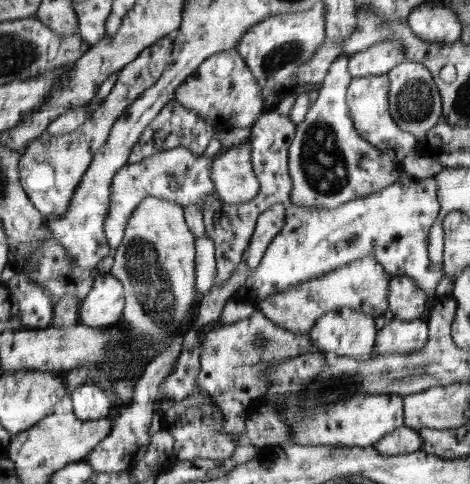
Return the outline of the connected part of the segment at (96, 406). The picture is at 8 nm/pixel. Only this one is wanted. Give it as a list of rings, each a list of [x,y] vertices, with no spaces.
[[[97,379],[86,382],[72,392],[72,403],[74,404],[74,414],[79,419],[85,421],[98,420],[107,417],[112,403],[109,396],[96,386]]]

